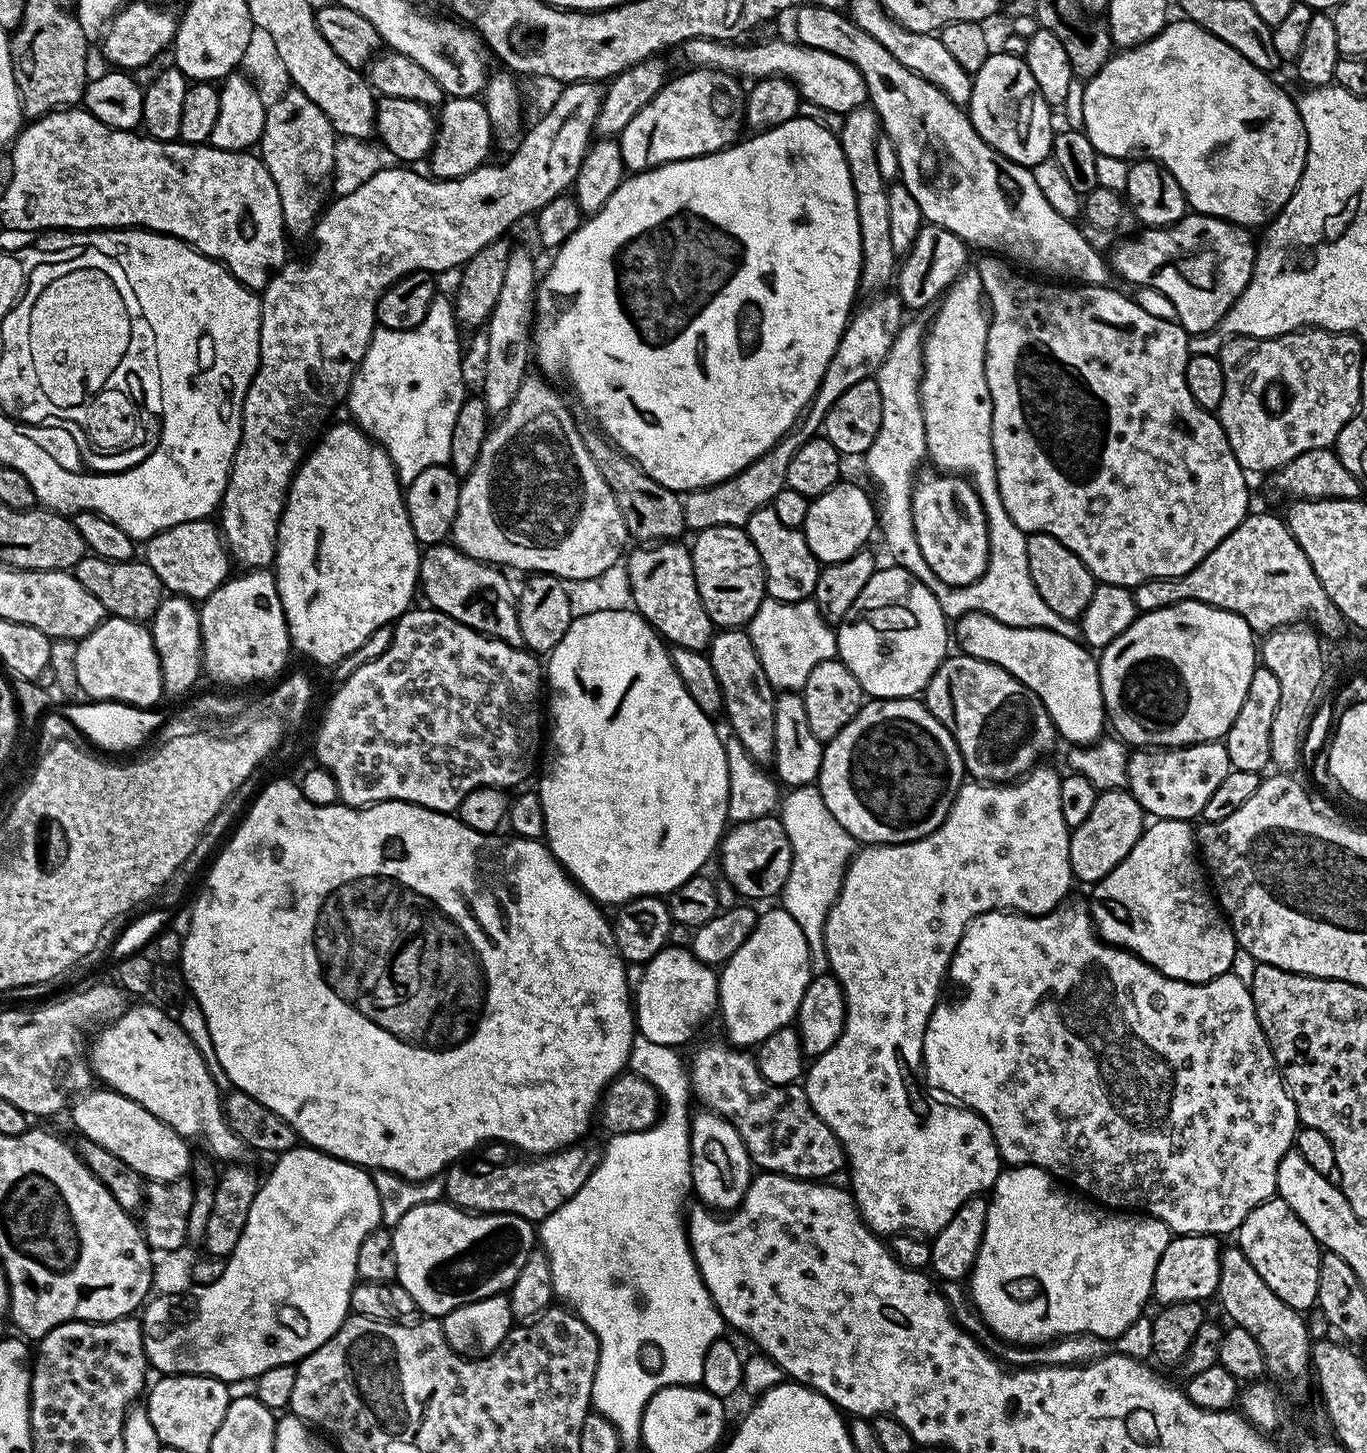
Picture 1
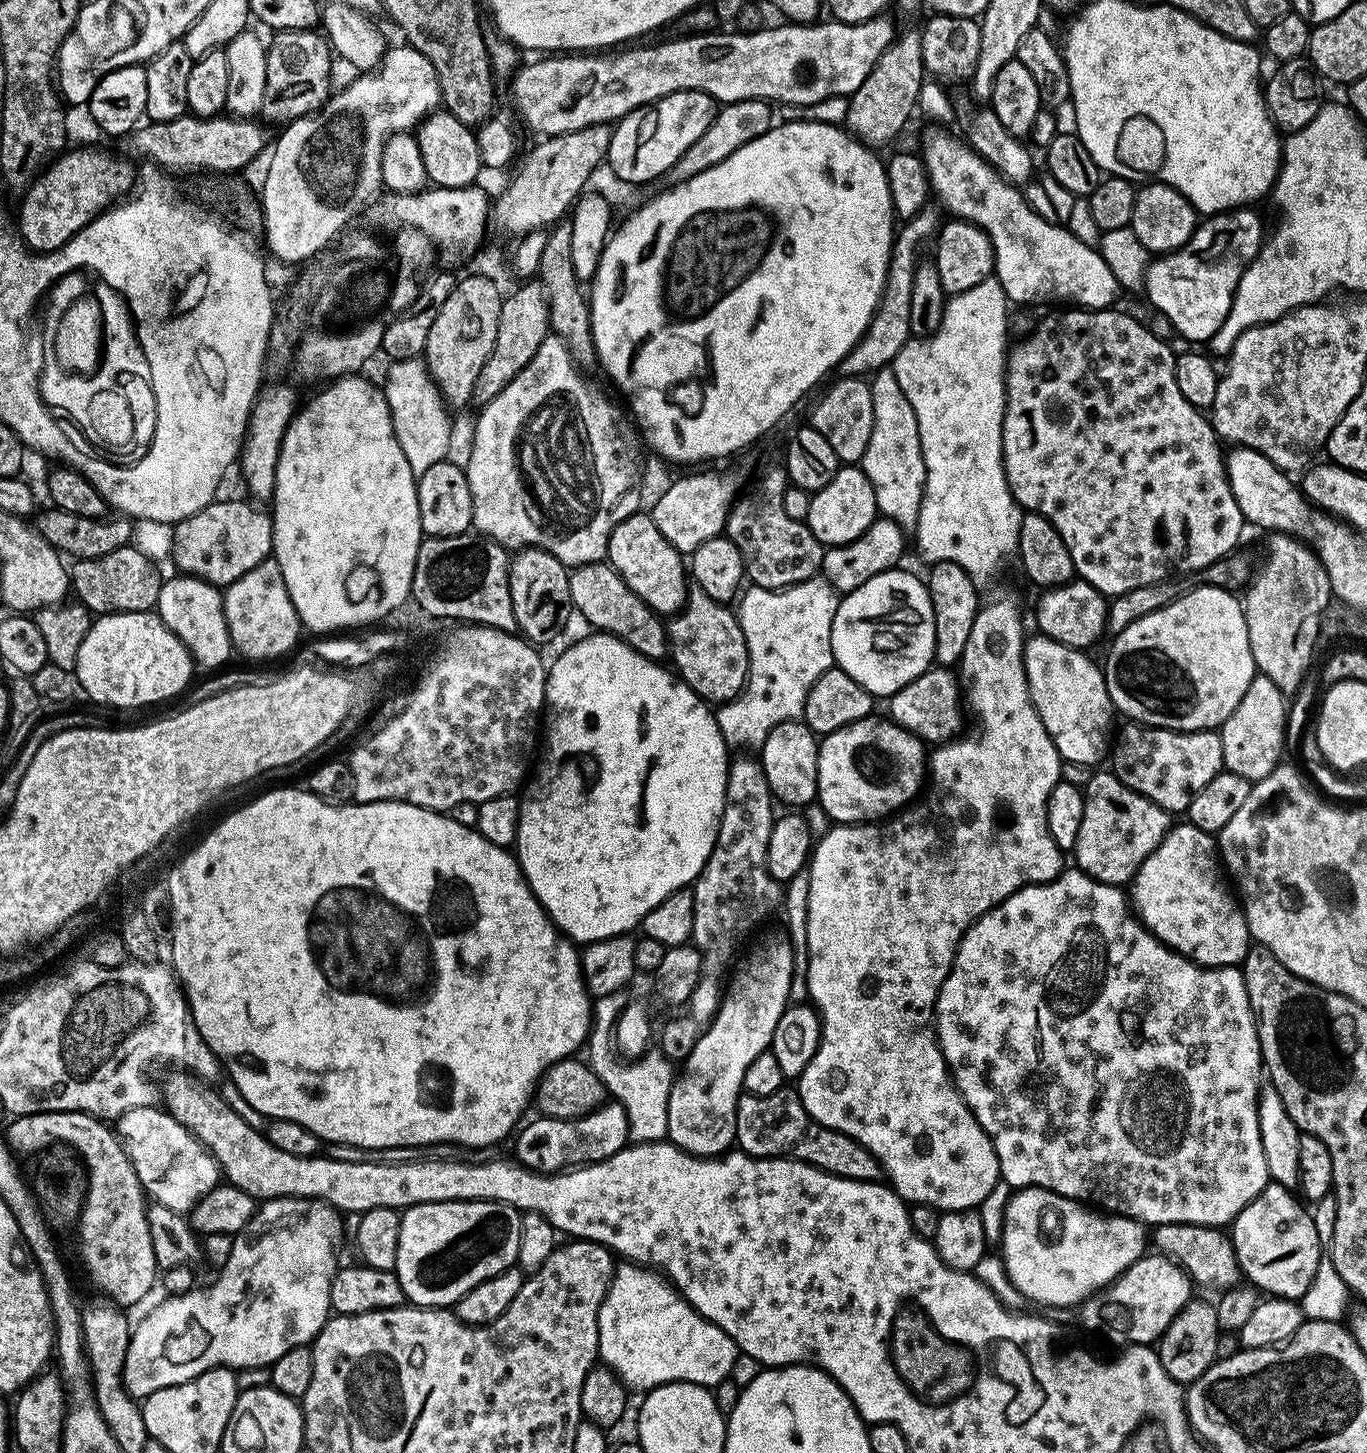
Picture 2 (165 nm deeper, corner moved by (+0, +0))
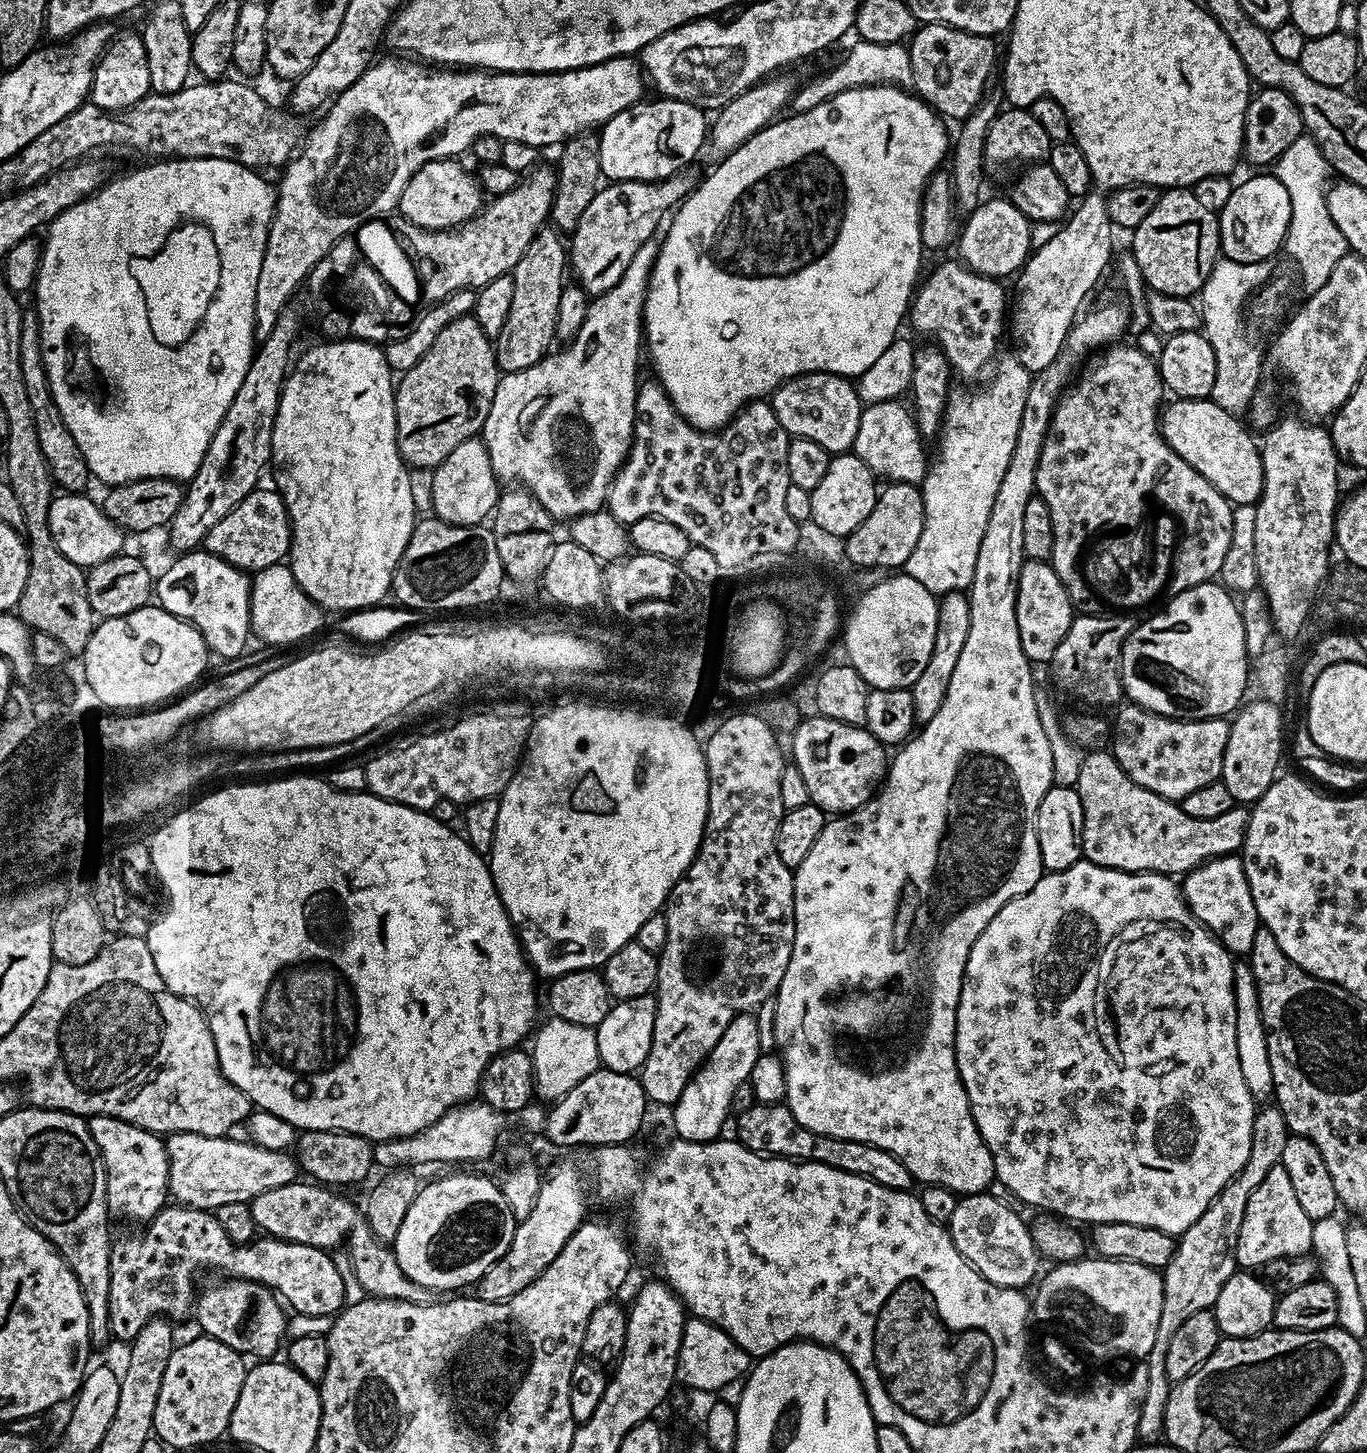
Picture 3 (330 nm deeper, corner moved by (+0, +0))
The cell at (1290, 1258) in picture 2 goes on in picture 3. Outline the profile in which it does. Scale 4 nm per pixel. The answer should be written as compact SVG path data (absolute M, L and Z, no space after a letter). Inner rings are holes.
M1279 1164L1266 1174L1266 1179L1259 1184L1258 1190L1250 1194L1250 1202L1246 1206L1246 1218L1242 1218L1242 1234L1238 1234L1238 1246L1236 1247L1236 1263L1241 1269L1252 1270L1261 1264L1270 1262L1274 1258L1286 1258L1287 1256L1302 1256L1311 1249L1311 1230L1314 1221L1302 1210L1294 1195L1294 1186L1290 1186L1290 1177L1286 1170Z

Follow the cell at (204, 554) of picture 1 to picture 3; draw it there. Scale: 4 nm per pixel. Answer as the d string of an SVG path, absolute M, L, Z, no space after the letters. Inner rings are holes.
M258 486L226 518L220 519L210 534L206 534L202 545L203 551L214 554L235 568L249 574L262 571L275 564L287 561L292 550L292 523L286 510L286 502L280 497L275 487Z

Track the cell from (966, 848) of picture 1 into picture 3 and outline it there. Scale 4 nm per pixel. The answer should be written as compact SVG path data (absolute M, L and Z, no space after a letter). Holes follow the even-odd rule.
M1123 303L1104 304L1093 312L1087 312L1085 311L1072 325L1064 349L1060 351L1058 358L1054 358L1054 362L1050 362L1046 370L1033 375L1032 385L1026 394L1026 406L1022 410L1022 422L1018 426L1018 442L1014 442L1010 466L1006 466L1006 475L998 485L994 507L990 509L990 518L986 522L986 534L982 534L982 546L978 546L978 562L974 566L972 586L966 592L970 602L970 634L966 637L966 646L962 646L962 655L958 657L954 675L950 677L950 690L946 690L946 702L942 702L942 710L938 710L938 714L934 714L934 718L930 718L930 722L923 725L897 751L901 751L897 756L891 757L884 782L876 795L861 808L829 819L822 834L818 834L818 842L814 842L810 854L806 854L806 858L802 858L802 862L794 869L796 929L792 939L790 966L786 966L786 974L774 997L776 1009L772 1012L772 1028L780 1039L779 1051L784 1061L786 1074L784 1100L794 1118L798 1118L798 1122L802 1122L802 1126L806 1126L806 1130L814 1134L878 1146L894 1154L894 1158L898 1158L898 1162L902 1162L902 1166L910 1170L913 1181L921 1185L937 1184L957 1194L985 1191L989 1187L987 1184L993 1183L996 1175L992 1155L974 1122L968 1105L968 1095L962 1086L962 1078L956 1065L956 1007L960 987L964 981L966 958L978 934L986 930L990 918L994 918L994 914L998 914L998 910L1002 910L1006 902L1010 902L1015 896L1026 894L1026 890L1030 890L1039 882L1040 877L1045 875L1042 850L1038 850L1036 815L1042 798L1054 787L1052 755L1048 741L1049 729L1044 728L1044 720L1040 717L1042 708L1036 702L1037 685L1032 684L1034 665L1026 658L1022 650L1022 638L1018 634L1016 595L1020 589L1020 571L1026 563L1022 550L1022 525L1026 514L1026 502L1030 502L1030 498L1036 495L1038 458L1042 454L1042 446L1052 421L1056 401L1069 387L1074 373L1081 367L1080 359L1087 352L1095 353L1105 346L1117 343L1125 335L1129 320L1129 309Z

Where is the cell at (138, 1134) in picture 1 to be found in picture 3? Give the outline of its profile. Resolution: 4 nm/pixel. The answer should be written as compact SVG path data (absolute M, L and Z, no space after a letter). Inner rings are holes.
M174 1132L167 1137L168 1190L177 1205L215 1210L226 1203L248 1204L253 1196L293 1183L298 1165L287 1151L260 1148L222 1136Z

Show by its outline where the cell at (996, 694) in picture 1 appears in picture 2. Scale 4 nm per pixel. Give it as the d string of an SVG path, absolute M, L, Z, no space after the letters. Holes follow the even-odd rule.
M933 666L914 682L902 686L893 696L887 697L887 715L907 732L913 732L929 745L936 746L961 735L960 723L966 720L962 707L962 689L957 673L944 666Z

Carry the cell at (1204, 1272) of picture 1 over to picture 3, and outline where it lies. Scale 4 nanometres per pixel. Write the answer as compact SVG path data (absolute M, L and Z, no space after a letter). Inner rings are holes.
M1088 1259L1057 1263L1039 1277L1036 1293L1030 1296L1031 1319L1037 1325L1052 1320L1052 1324L1068 1328L1072 1343L1092 1348L1096 1356L1108 1356L1113 1361L1120 1356L1147 1357L1162 1314L1163 1275L1138 1262Z

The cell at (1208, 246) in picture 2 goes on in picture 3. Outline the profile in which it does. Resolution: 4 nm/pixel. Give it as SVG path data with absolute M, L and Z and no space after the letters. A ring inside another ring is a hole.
M1252 176L1244 180L1224 200L1224 209L1219 209L1220 222L1220 250L1225 260L1233 260L1239 264L1263 264L1271 261L1271 256L1283 249L1284 242L1288 238L1290 226L1290 194L1286 194L1283 188L1271 186L1264 188L1264 180L1260 176Z

